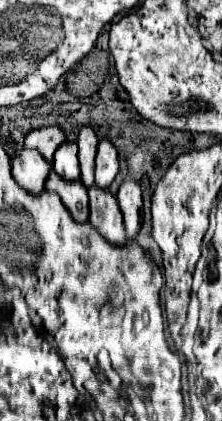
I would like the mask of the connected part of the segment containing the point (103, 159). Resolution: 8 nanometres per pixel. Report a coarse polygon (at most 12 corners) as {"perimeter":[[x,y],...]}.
{"perimeter":[[107,139],[99,143],[95,185],[107,189],[119,173],[119,153]]}

